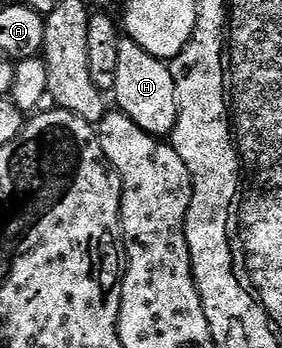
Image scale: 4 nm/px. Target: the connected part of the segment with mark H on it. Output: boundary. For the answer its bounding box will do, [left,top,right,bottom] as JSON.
[114,38,178,137]

